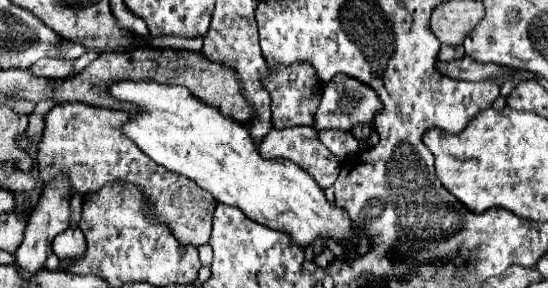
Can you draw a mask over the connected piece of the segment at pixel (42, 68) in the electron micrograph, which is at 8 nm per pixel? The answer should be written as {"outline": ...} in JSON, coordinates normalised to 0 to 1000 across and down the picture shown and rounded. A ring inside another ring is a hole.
{"outline":[[[80,201],[80,208],[69,208],[58,236],[55,236],[55,257],[62,264],[77,264],[77,271],[88,271],[88,278],[109,278],[109,271],[120,271],[124,250],[131,243],[131,215],[113,215],[113,208],[95,208],[95,201]]]}

